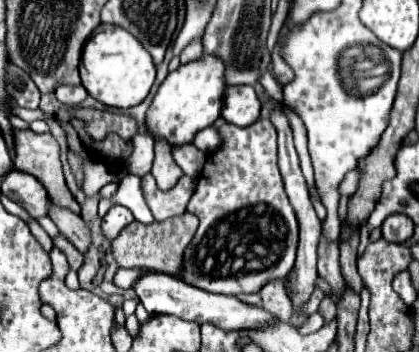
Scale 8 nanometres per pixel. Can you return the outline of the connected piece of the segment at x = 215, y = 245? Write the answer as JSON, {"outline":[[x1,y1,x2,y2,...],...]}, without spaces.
{"outline":[[258,120,246,128,224,124,218,128,218,132,224,136,224,144,206,160,196,192,186,206,186,212,200,218,200,226,186,248,182,280,216,294,254,294,260,292,266,282,274,278,286,278,292,270,298,246,298,220,278,172,274,124,270,120]]}

